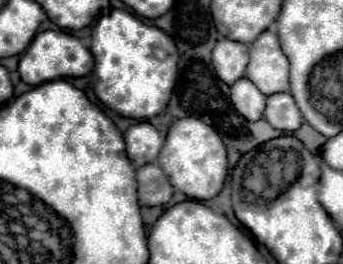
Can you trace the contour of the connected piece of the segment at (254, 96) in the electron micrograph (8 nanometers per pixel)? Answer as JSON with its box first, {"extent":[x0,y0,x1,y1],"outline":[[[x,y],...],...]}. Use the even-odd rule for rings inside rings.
{"extent":[230,79,266,121],"outline":[[[238,79],[234,85],[230,85],[230,91],[230,101],[244,119],[258,121],[262,117],[266,107],[266,95],[262,95],[250,79]]]}

